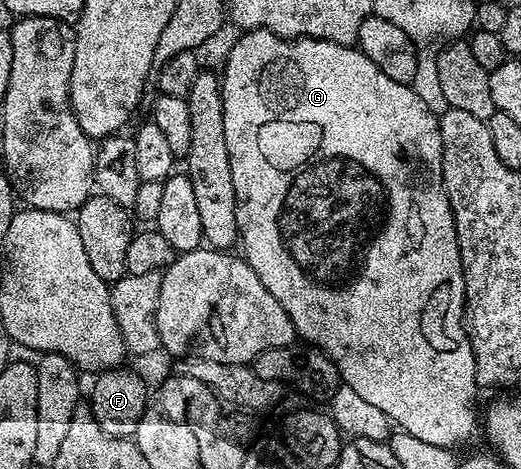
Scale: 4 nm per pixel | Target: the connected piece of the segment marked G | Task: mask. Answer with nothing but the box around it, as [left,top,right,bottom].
[220,28,480,449]

